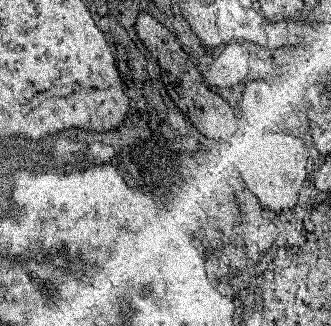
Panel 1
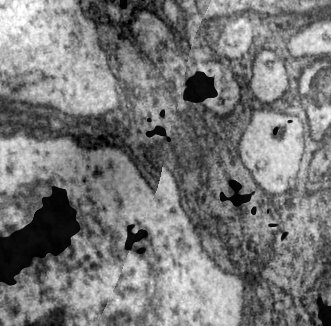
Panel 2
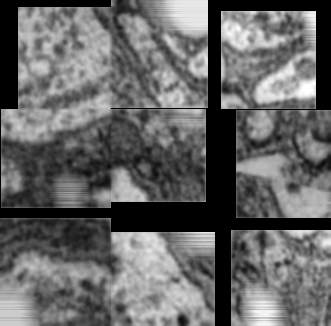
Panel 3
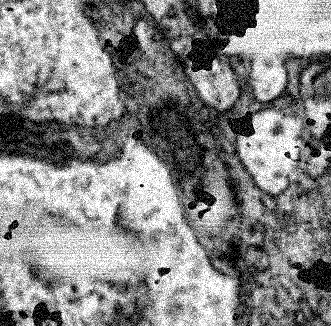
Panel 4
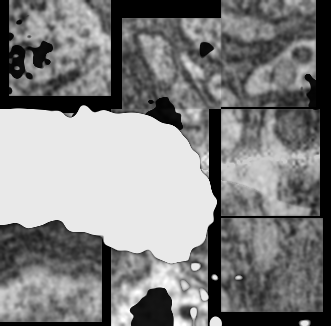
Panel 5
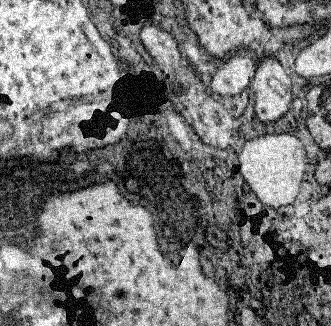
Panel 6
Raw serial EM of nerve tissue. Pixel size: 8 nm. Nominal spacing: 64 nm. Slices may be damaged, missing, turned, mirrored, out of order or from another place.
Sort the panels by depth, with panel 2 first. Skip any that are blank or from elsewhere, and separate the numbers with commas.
2, 4, 1, 6, 3, 5

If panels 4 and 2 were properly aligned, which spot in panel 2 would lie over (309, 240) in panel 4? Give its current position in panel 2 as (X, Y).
(310, 245)

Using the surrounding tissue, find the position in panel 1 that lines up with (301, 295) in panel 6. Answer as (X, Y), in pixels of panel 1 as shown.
(303, 302)

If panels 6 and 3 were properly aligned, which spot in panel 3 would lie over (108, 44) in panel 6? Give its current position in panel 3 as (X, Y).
(110, 33)

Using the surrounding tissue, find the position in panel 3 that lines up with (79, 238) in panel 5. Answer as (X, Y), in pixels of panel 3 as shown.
(79, 242)

